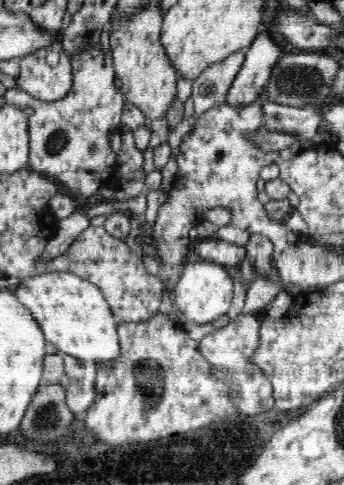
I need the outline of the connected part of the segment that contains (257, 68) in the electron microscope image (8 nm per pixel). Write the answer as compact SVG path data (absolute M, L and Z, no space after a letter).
M263 29L245 52L241 69L224 95L225 103L244 107L258 100L276 63L285 55L271 33Z

